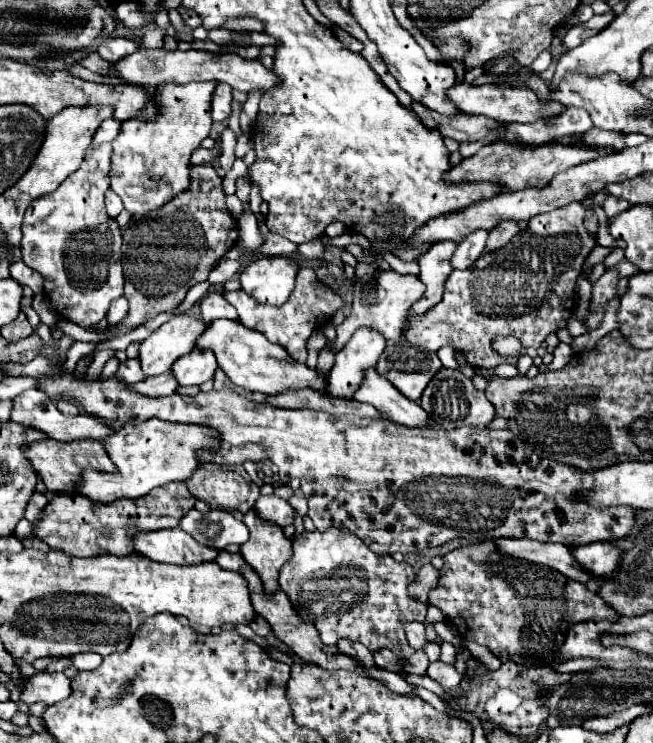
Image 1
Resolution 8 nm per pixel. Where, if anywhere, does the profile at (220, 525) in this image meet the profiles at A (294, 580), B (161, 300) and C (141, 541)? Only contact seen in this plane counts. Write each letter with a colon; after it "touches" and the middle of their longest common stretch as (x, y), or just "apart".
A: apart
B: apart
C: touches (197, 540)

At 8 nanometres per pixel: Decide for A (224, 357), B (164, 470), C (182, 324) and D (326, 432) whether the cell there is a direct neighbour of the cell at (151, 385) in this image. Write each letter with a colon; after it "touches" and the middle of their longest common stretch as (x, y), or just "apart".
A: apart
B: apart
C: touches (158, 374)
D: touches (149, 396)

